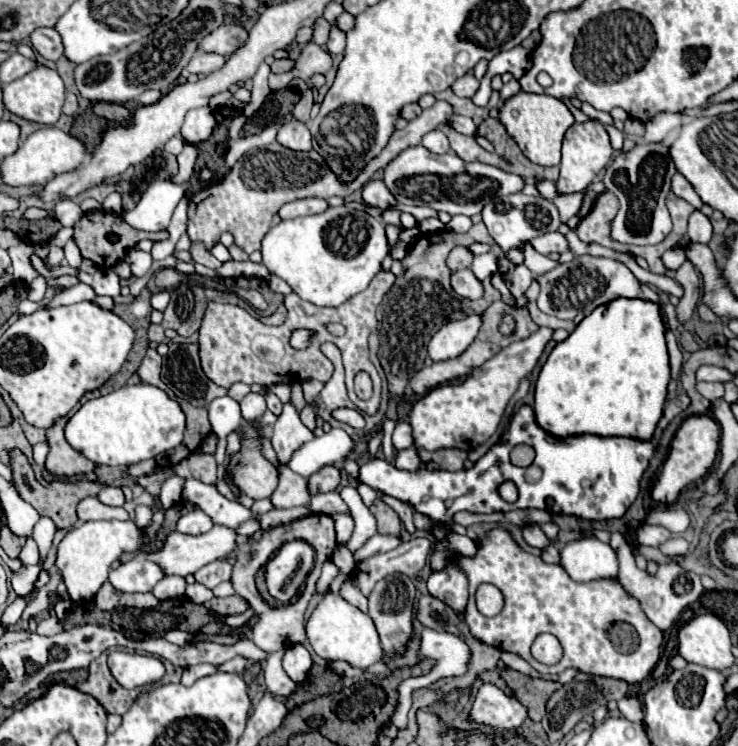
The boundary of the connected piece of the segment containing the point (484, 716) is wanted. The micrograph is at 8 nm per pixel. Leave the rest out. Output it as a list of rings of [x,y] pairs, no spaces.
[[[490,683],[480,687],[472,705],[472,719],[484,725],[492,725],[494,729],[516,729],[524,723],[526,717],[528,711],[522,703]]]

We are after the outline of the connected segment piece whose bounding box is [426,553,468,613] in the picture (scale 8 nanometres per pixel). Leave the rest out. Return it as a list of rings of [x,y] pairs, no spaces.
[[[452,553],[446,567],[440,571],[432,571],[426,581],[430,595],[450,605],[456,613],[464,611],[468,601],[468,577],[460,569],[458,557],[458,553]]]

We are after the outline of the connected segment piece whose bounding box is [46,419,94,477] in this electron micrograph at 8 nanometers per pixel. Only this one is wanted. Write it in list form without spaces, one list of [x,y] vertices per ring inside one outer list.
[[[60,419],[52,431],[46,431],[46,441],[50,443],[50,453],[46,459],[46,469],[52,475],[60,477],[72,477],[80,473],[90,473],[94,471],[94,463],[80,455],[80,451],[72,449],[70,443],[64,437],[64,427],[68,419]]]

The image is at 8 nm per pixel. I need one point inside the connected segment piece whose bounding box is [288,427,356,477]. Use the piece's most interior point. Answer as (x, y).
(335, 445)

